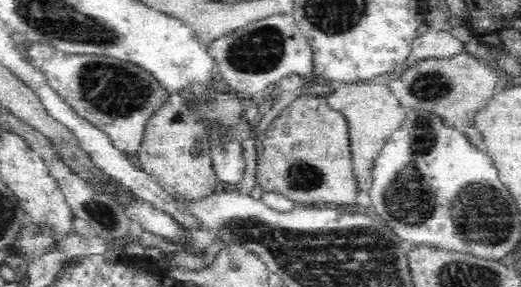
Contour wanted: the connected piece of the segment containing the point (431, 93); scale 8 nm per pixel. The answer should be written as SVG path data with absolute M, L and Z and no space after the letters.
M459 52L452 57L409 63L389 85L406 110L424 108L439 115L449 126L465 132L469 140L481 148L481 134L473 126L474 118L477 111L489 104L499 78L500 73L487 62L469 56L467 52Z

